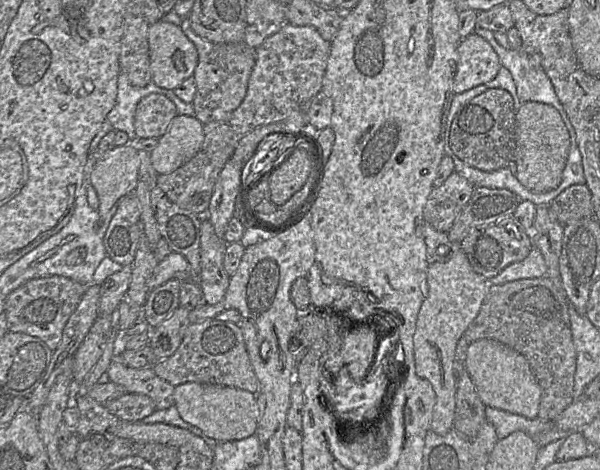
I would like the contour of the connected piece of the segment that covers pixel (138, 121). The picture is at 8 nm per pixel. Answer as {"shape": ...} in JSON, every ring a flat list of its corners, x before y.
{"shape":[[148,94,139,101,135,110,136,139,159,139,176,115,176,105,164,94]]}

